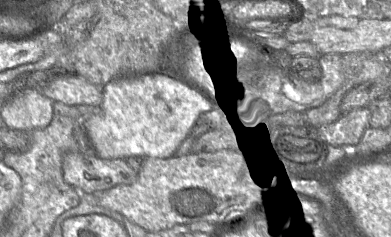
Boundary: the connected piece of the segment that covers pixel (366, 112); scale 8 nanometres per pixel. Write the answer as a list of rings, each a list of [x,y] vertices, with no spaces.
[[[368,107],[355,108],[343,113],[336,121],[316,127],[321,139],[333,146],[356,146],[370,127],[371,112]]]

